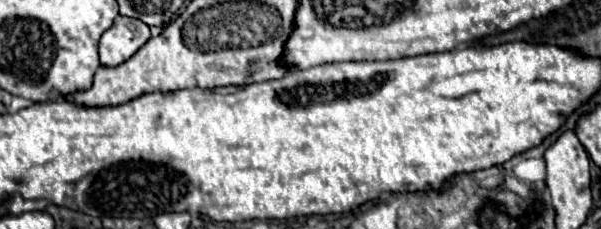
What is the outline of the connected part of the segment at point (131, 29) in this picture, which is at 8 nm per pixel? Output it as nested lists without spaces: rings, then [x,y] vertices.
[[[117,17],[113,27],[107,29],[99,41],[99,57],[103,67],[117,67],[133,57],[149,39],[149,27],[139,19]]]

